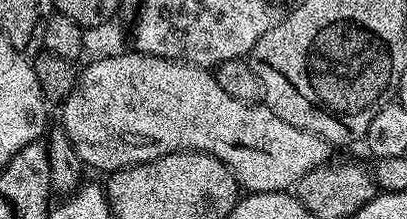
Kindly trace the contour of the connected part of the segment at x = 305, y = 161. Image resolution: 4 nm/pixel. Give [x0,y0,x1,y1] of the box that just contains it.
[59,52,333,194]

